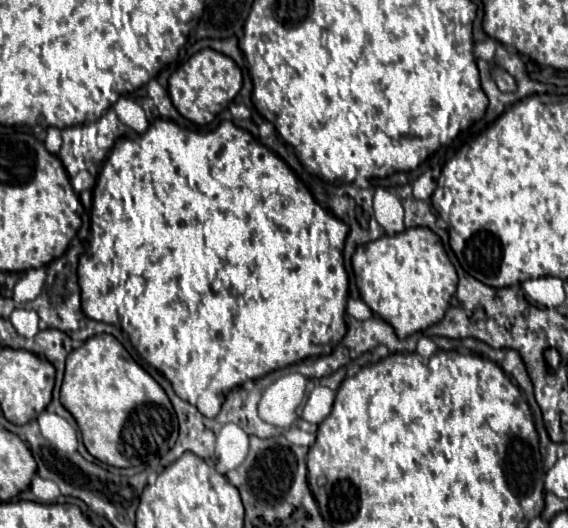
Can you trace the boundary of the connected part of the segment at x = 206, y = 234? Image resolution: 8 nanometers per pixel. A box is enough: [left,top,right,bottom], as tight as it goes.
[80,120,348,418]

